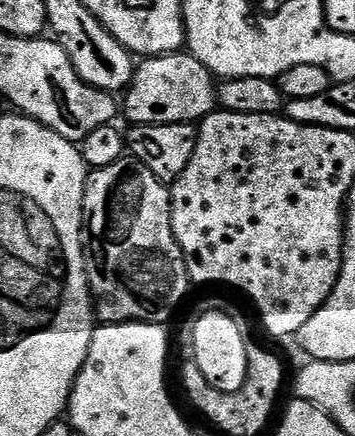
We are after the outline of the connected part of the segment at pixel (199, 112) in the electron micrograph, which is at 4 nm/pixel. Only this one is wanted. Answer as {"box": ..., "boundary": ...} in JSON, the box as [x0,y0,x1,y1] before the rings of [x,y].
{"box":[124,53,218,125],"boundary":[[[175,53],[172,55],[152,55],[143,58],[137,64],[134,79],[124,92],[124,115],[131,120],[131,124],[144,125],[172,125],[173,123],[197,124],[215,110],[218,103],[218,87],[216,76],[204,66],[195,55],[189,53]]]}

